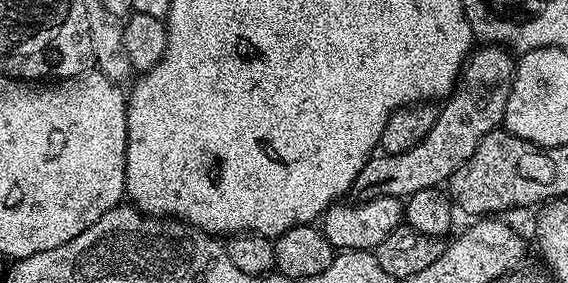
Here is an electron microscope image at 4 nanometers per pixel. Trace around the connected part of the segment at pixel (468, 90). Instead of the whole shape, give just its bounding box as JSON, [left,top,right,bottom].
[351,46,516,203]

